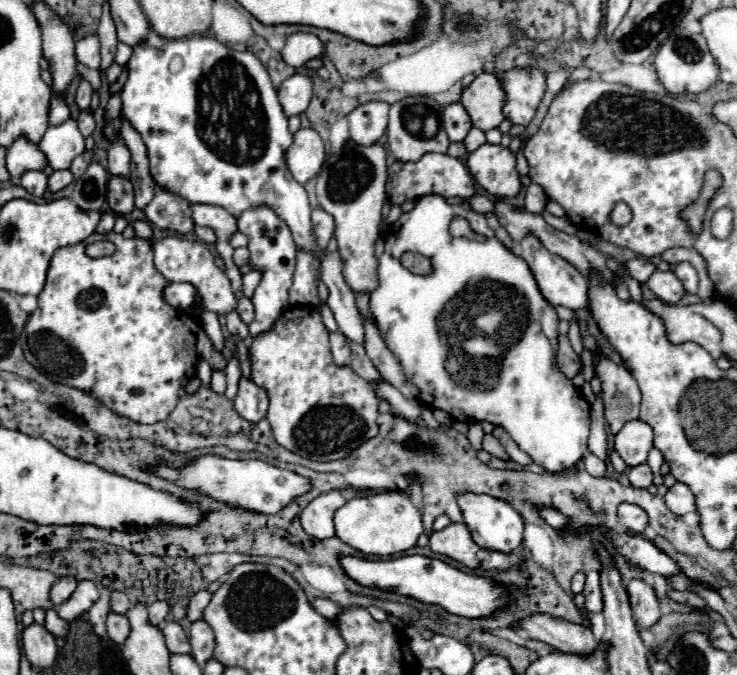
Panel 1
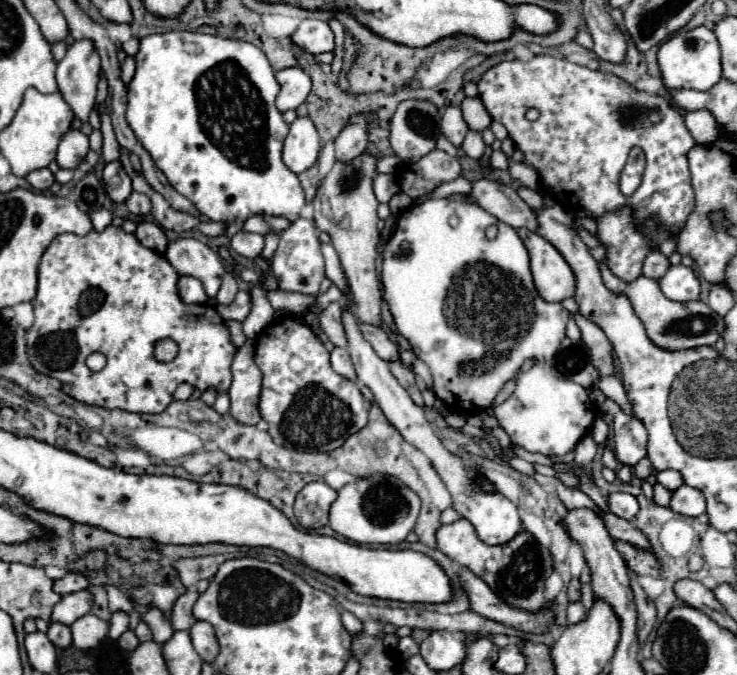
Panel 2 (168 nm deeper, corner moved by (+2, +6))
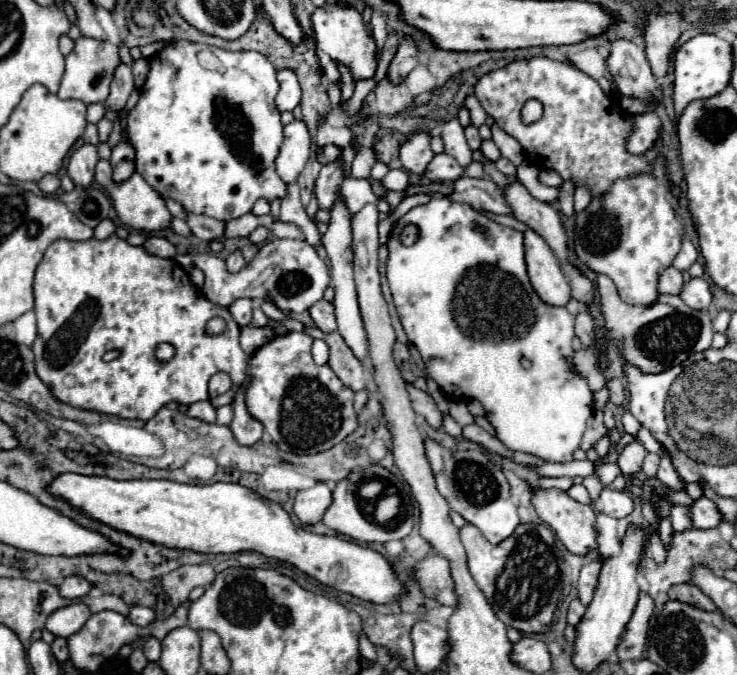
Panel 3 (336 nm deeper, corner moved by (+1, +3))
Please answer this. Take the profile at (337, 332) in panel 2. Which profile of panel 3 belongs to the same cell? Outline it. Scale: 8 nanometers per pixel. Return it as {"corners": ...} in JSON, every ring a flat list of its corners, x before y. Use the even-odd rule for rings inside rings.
{"corners":[[321,299,321,301,317,301,317,303,309,309,309,315,311,315,313,323,315,323,323,333,327,333,327,331,335,331,335,329,337,329,333,303]]}

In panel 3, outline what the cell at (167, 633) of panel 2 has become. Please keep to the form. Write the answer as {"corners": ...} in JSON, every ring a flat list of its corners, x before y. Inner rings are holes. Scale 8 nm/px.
{"corners":[[133,605,131,611,129,611,129,619,131,619,131,623,135,623,135,625,139,625,139,627,145,627,145,625,149,625,149,623,155,621,155,613,153,613,153,609,149,609,149,607]]}

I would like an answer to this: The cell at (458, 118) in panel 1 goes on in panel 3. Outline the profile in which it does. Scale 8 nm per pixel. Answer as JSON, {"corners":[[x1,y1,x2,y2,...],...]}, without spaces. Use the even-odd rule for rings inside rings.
{"corners":[[457,119,453,121,447,121,443,125,443,131,441,131,441,137,443,137,443,143,445,143,445,153,455,157,457,163,461,167,467,167,473,159,471,159,471,149,465,141,465,133,463,133,463,127,459,125]]}

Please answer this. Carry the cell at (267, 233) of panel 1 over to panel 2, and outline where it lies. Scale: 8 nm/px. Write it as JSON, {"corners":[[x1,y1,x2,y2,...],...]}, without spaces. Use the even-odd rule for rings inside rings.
{"corners":[[252,286,248,292,252,298,252,308,250,308,248,318,244,320,244,334,246,334,246,338,256,340,270,326,276,310,270,306,268,290,264,286]]}

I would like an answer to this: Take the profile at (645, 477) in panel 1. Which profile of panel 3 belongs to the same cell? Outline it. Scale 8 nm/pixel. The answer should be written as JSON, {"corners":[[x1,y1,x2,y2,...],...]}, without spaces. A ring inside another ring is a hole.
{"corners":[[647,453,645,463,643,463,643,473,647,477,655,477,657,469,659,469,659,455,657,453]]}

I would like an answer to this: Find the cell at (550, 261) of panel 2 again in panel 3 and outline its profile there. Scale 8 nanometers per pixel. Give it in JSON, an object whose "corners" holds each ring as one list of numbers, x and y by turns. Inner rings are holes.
{"corners":[[531,229,525,231,525,263,535,293,549,305,567,305,571,287,561,271,559,259]]}

